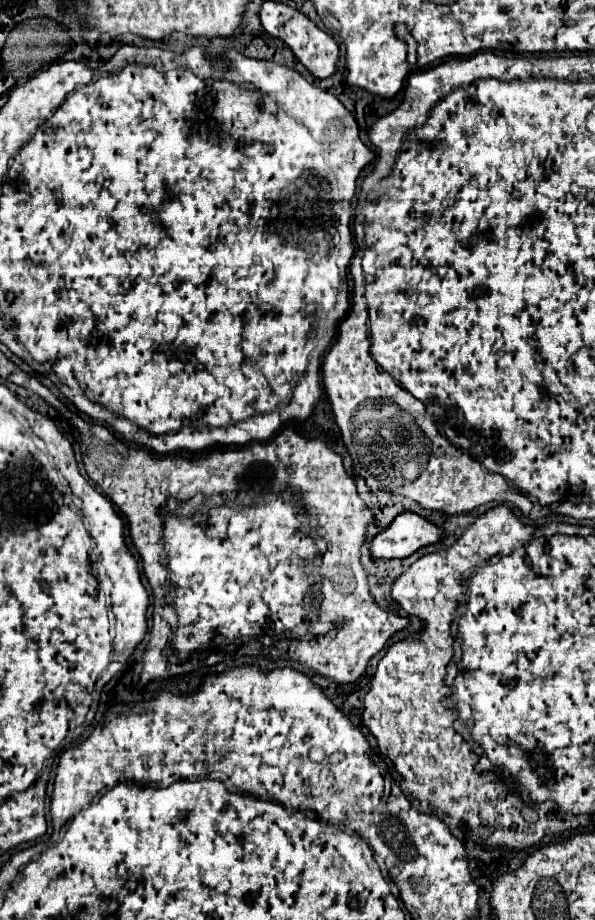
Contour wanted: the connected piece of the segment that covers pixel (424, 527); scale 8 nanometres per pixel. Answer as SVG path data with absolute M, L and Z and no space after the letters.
M402 513L388 529L374 537L370 549L374 559L404 559L420 547L438 543L442 537L444 531L428 519L416 513Z

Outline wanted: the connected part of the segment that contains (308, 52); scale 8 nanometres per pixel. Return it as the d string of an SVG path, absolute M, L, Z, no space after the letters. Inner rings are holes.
M266 1L262 5L260 11L260 19L262 19L262 27L272 35L282 39L296 55L296 59L316 77L316 79L326 79L332 77L338 69L338 55L340 55L340 47L338 43L332 39L332 35L328 35L326 31L318 29L314 21L310 21L304 13L300 13L298 9L292 9L284 3L276 3L276 1Z

